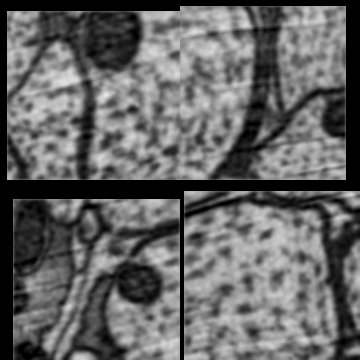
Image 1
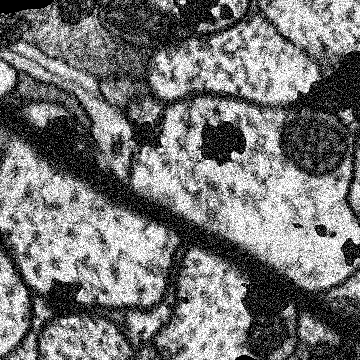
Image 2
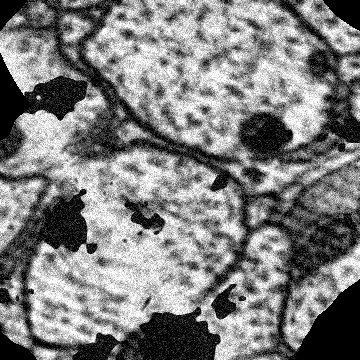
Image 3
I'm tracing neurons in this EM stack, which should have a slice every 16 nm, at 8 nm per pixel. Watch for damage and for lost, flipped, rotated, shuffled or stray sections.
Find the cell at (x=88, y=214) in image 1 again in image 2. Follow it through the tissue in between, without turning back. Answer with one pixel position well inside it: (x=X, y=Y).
(x=145, y=114)

